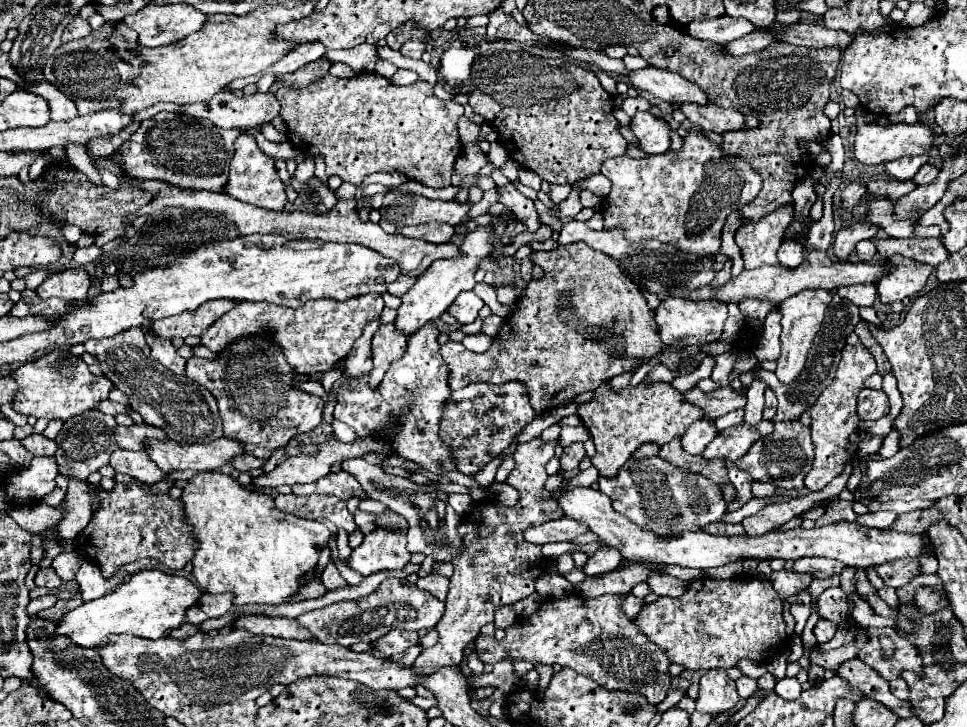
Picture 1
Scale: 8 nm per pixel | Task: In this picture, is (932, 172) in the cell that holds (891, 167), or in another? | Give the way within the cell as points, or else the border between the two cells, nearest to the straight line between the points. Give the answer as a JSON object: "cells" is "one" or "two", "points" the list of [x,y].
{"cells":"two","points":[[913,179],[914,175],[916,175],[916,173],[926,163],[929,163]]}

